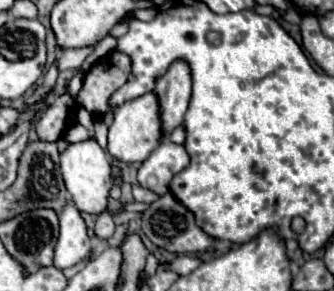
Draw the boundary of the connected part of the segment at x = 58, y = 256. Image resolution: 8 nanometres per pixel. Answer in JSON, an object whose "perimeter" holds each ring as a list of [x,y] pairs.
{"perimeter":[[[72,200],[66,202],[60,216],[60,236],[54,252],[54,266],[64,270],[84,260],[90,252],[90,238],[86,232],[86,222]]]}

